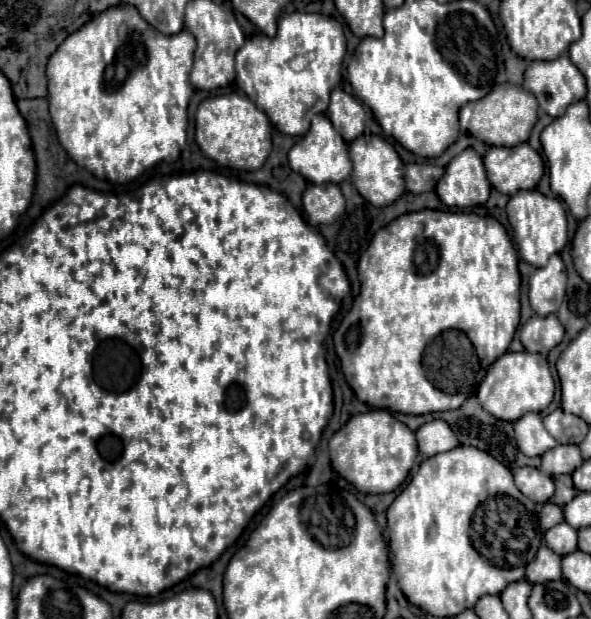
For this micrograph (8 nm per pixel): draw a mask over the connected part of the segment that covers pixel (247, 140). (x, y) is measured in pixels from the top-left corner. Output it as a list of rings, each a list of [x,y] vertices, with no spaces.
[[[226,94],[206,98],[196,110],[196,142],[200,150],[222,166],[236,170],[258,170],[272,148],[272,124],[268,116],[246,96]]]

